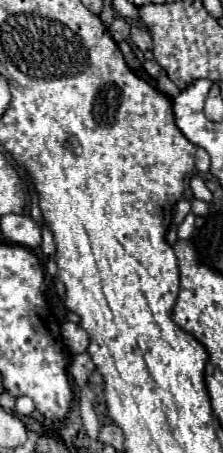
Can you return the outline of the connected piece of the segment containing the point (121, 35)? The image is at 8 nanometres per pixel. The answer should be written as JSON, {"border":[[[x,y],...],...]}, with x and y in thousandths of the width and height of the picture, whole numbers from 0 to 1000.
{"border":[[[520,38],[520,46],[484,60],[484,73],[511,82],[520,95],[547,95],[547,91],[565,91],[574,77],[583,77],[583,55],[574,55],[565,42]]]}

